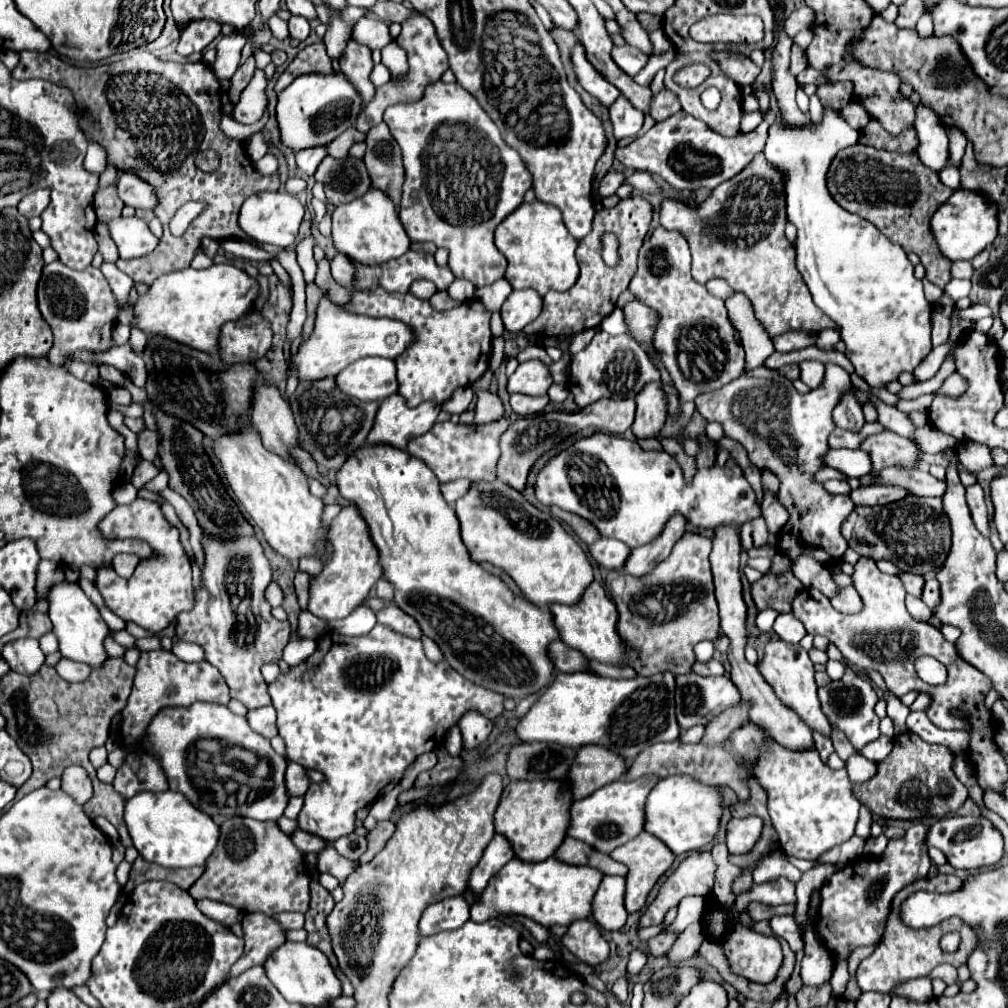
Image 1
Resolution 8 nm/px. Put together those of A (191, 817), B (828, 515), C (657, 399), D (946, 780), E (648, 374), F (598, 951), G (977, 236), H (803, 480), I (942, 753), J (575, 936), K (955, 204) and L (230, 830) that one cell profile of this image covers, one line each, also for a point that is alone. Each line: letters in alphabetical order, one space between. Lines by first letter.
A
B H
C
D I
E
F J
G K
L

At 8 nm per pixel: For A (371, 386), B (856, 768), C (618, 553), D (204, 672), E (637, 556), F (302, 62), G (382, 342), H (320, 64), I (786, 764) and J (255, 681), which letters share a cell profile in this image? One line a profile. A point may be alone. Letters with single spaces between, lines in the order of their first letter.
A
B
C
D
E
F H
G
I
J

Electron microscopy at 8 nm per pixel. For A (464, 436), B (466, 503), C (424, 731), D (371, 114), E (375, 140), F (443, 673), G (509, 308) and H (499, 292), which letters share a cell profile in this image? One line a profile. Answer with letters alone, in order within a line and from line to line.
A
B
C F
D
E
G
H

